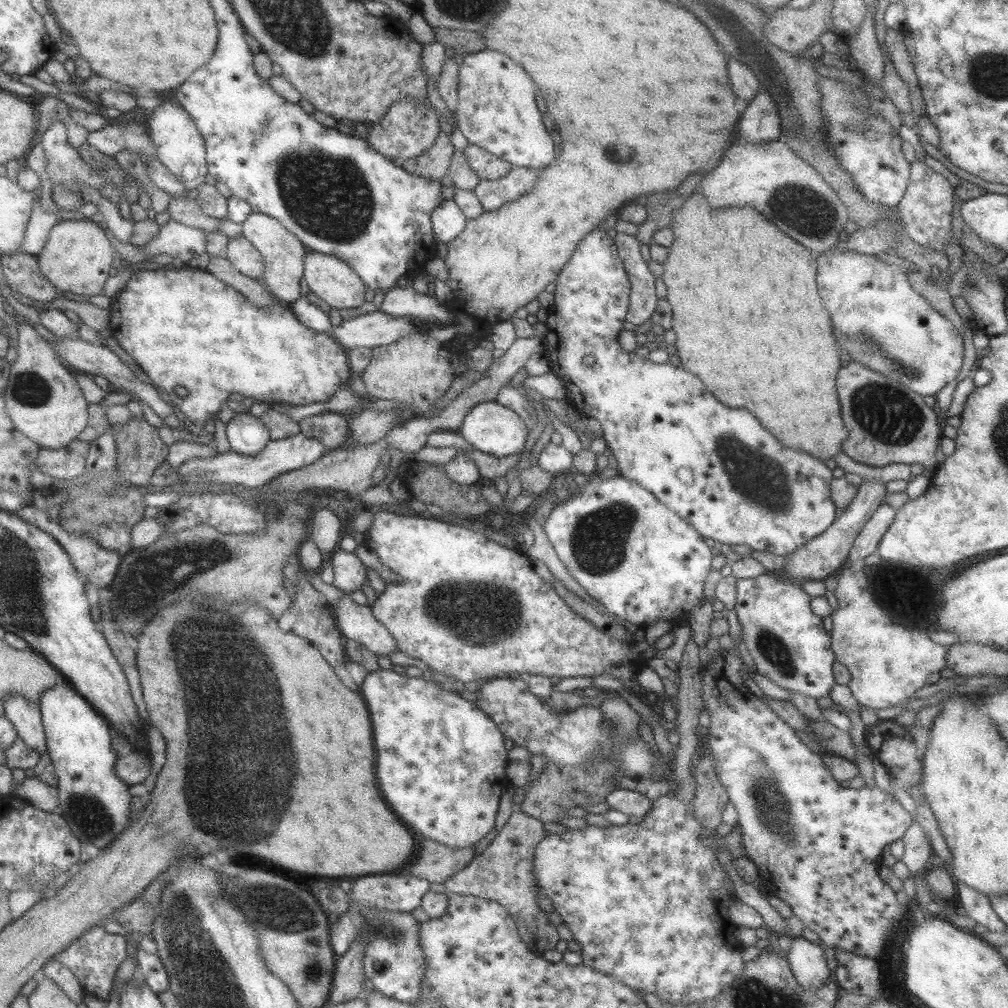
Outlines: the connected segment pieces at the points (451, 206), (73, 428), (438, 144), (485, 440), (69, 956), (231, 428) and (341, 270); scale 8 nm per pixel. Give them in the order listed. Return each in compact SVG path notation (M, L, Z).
M443 199L430 214L432 235L436 242L448 243L463 229L468 218L459 210L453 199Z
M25 322L17 323L16 359L5 387L5 410L12 425L40 447L51 450L67 446L88 421L88 403L69 367L63 366L56 352Z
M440 130L433 146L423 154L408 158L400 166L409 174L422 176L427 180L440 181L445 174L448 174L448 168L452 154L453 145L450 143L449 136Z
M494 400L481 402L471 407L467 411L461 429L458 434L461 435L475 450L480 450L485 454L496 456L497 458L518 454L523 449L527 432L527 424L516 412L513 412L505 405L498 404Z
M95 925L53 958L71 970L85 994L89 993L103 998L110 994L117 967L128 955L125 944L127 944L126 936L109 934L103 931L103 927L100 925Z
M249 412L233 416L225 428L229 448L239 454L256 455L270 440L267 427Z
M308 250L303 265L307 288L331 308L357 308L365 302L361 278L339 258Z

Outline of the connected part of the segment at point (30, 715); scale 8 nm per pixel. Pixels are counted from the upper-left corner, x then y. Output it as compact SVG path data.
M11 695L2 700L4 717L14 726L18 738L35 753L45 753L46 740L38 704L32 700Z

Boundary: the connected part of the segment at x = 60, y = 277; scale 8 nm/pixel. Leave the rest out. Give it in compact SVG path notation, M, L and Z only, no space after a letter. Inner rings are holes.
M69 216L49 229L45 246L36 257L44 278L60 294L70 292L88 298L103 294L115 252L100 224L80 216Z

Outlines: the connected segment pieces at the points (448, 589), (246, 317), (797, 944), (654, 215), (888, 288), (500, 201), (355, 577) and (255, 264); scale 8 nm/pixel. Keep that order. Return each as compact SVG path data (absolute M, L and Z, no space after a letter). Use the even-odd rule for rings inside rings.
M372 511L372 517L370 519L369 530L363 533L363 541L360 544L365 546L365 548L369 548L369 550L373 550L383 566L386 566L389 570L397 574L397 579L399 580L388 583L387 585L385 584L384 590L372 604L372 615L391 633L399 652L421 660L421 662L424 662L432 670L441 672L441 674L445 674L446 676L452 676L458 687L461 687L465 682L473 682L474 680L491 676L513 677L519 674L525 677L536 674L541 676L547 675L548 677L553 675L560 678L569 678L574 676L593 677L607 673L619 679L620 683L623 683L629 692L636 695L640 693L641 687L637 683L635 676L640 668L647 666L647 660L629 651L633 643L619 643L601 630L597 630L594 626L591 626L590 622L576 615L562 601L562 598L557 596L551 584L543 581L533 571L531 560L524 553L521 554L517 551L507 549L495 543L495 541L489 540L481 531L473 532L469 528L452 525L446 519L426 519L414 513L399 514L388 511Z
M182 266L180 269L171 267L159 270L138 270L131 274L125 287L114 296L113 302L108 306L110 335L117 340L118 345L139 365L139 368L149 377L150 385L153 385L168 399L171 405L178 408L181 414L187 418L187 425L198 436L205 433L209 428L207 418L215 416L219 409L224 408L227 397L237 393L245 398L253 398L255 402L266 402L270 406L275 404L288 403L292 406L313 404L313 402L326 402L335 393L337 388L345 385L351 378L351 371L348 366L347 351L330 335L317 333L309 328L305 328L299 320L292 314L288 305L281 302L269 304L266 307L258 307L249 304L237 290L227 286L218 280L211 273L205 270L198 270L189 266ZM175 386L181 386L187 391L187 396L179 398L175 394Z
M802 936L792 939L785 957L794 979L805 990L817 990L832 978L832 972L825 963L824 952Z
M703 172L687 176L677 188L647 194L644 209L646 217L637 225L634 237L639 244L652 242L652 234L661 227L667 227L671 222L671 211L679 208L683 201L697 189L699 180L703 178Z
M827 250L817 255L815 283L821 303L829 312L833 336L839 348L849 354L849 360L866 366L895 382L907 386L919 396L934 396L951 382L961 368L963 356L962 336L947 318L929 307L909 285L905 270L885 264L874 255Z
M513 166L509 172L495 180L479 179L472 191L484 211L494 211L531 191L535 183L536 175L533 169Z
M335 549L326 556L333 571L332 585L345 593L360 590L364 579L367 579L367 567L354 553Z
M242 235L228 240L224 258L244 276L251 279L261 279L261 274L263 274L261 254Z

